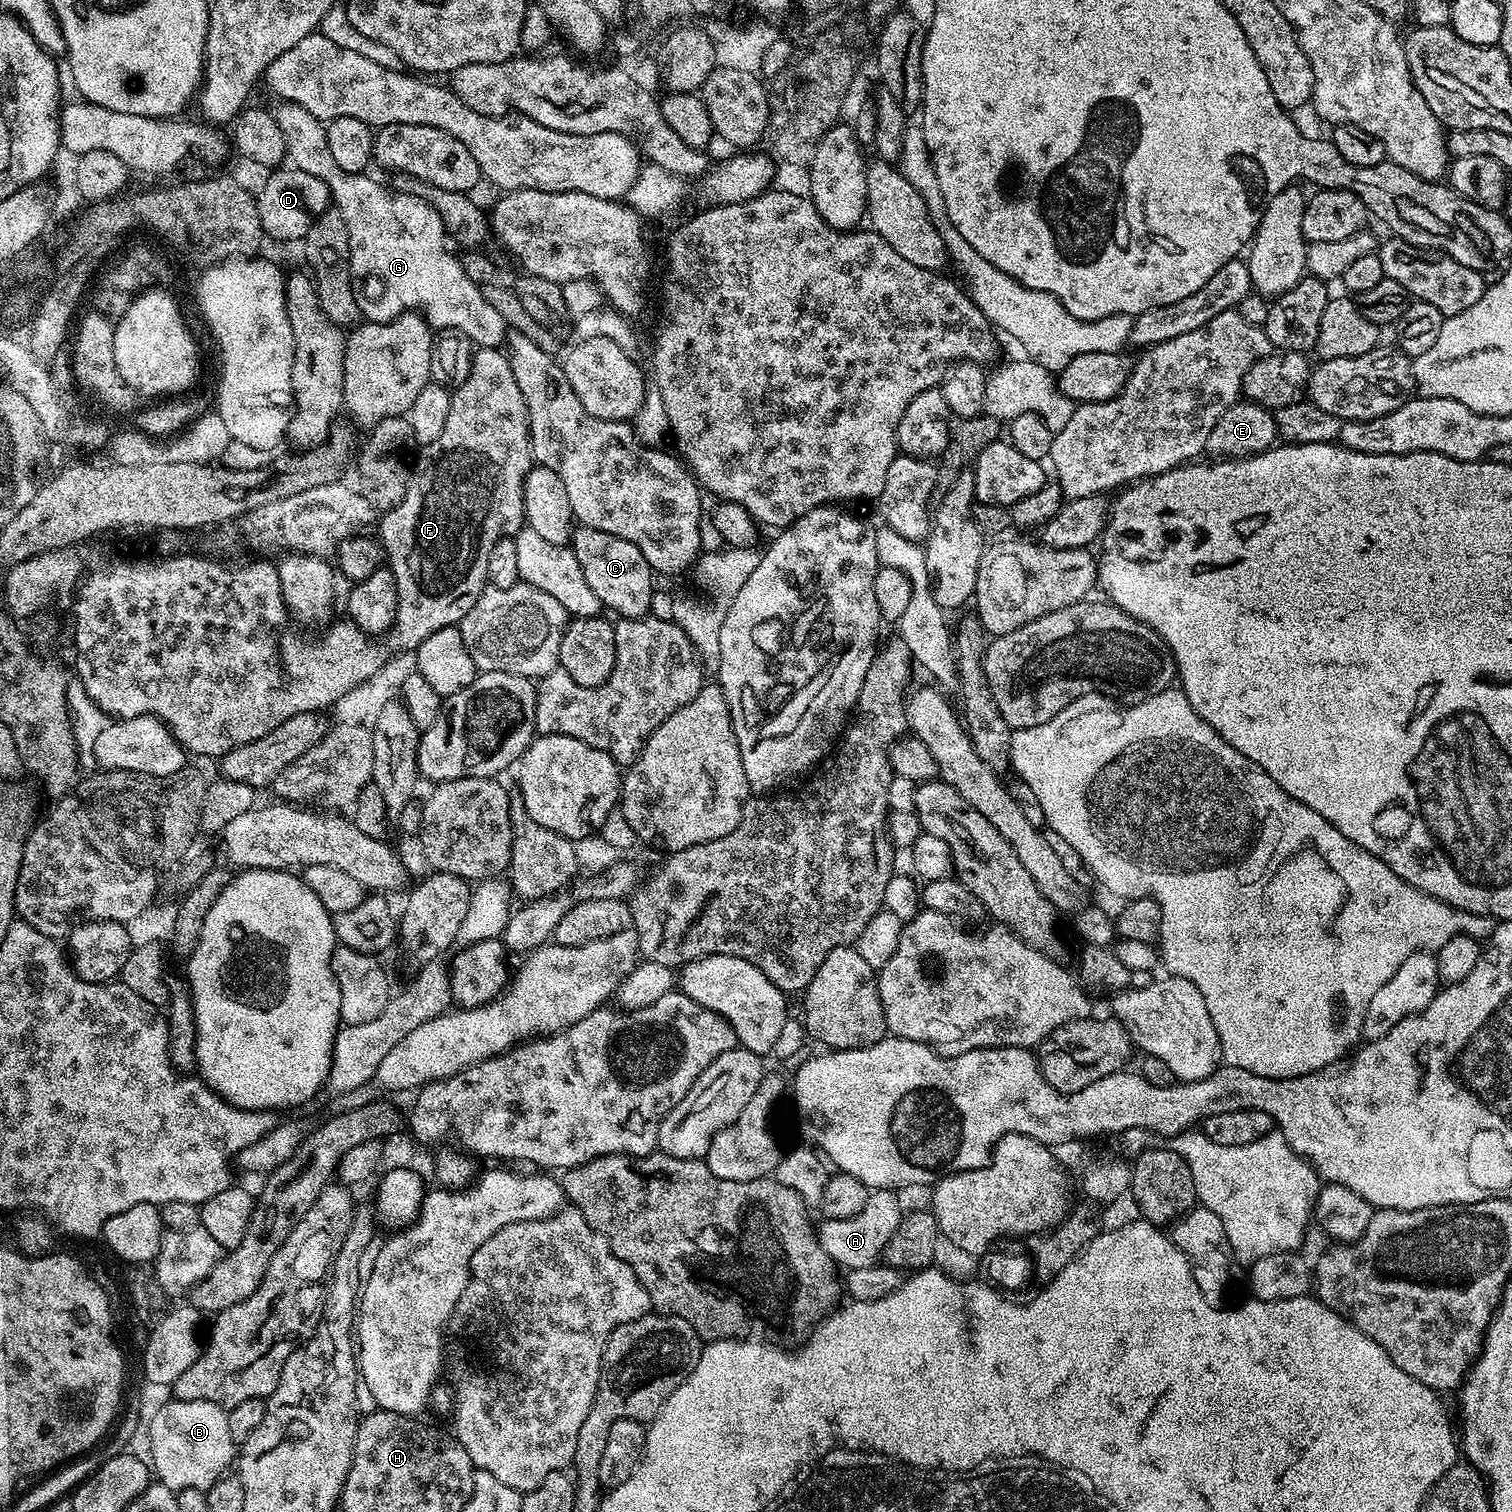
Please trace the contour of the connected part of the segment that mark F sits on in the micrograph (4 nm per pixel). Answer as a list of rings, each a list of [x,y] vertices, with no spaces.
[[[476,348],[472,354],[472,365],[466,382],[462,382],[462,386],[452,392],[450,418],[446,418],[446,430],[442,430],[442,434],[438,434],[438,438],[434,442],[425,444],[419,449],[418,455],[411,465],[409,484],[406,486],[406,494],[402,498],[401,504],[385,511],[378,520],[378,528],[380,524],[378,539],[384,550],[387,567],[392,569],[398,586],[396,619],[392,621],[386,633],[390,647],[416,649],[422,642],[426,642],[426,638],[430,638],[430,634],[434,634],[434,630],[459,625],[460,619],[467,614],[470,606],[474,606],[474,602],[478,602],[478,598],[484,593],[488,584],[486,558],[490,558],[490,550],[494,546],[494,542],[498,542],[503,536],[515,537],[516,533],[525,527],[524,480],[532,467],[534,467],[534,461],[532,459],[532,435],[528,425],[528,407],[522,398],[522,390],[518,390],[518,382],[514,382],[514,370],[510,366],[507,355],[500,348]]]

